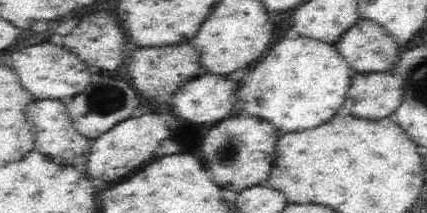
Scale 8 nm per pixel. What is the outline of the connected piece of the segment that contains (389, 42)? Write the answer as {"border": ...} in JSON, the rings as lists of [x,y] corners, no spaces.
{"border":[[[362,17],[336,41],[352,70],[364,73],[390,71],[398,61],[398,43],[384,25]]]}

